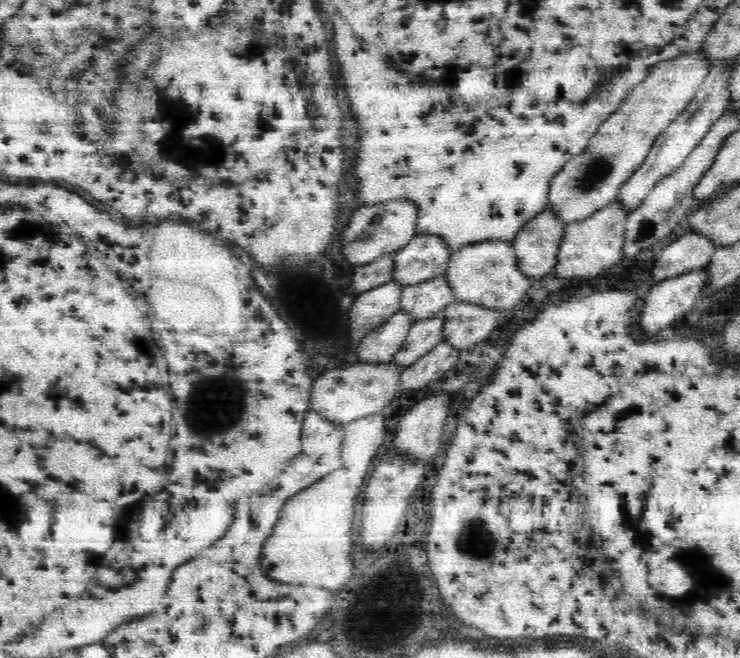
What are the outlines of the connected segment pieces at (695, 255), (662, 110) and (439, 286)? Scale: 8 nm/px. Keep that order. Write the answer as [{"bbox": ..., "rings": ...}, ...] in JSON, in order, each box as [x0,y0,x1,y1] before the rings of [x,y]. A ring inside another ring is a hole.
[{"bbox":[652,229,715,282],"rings":[[[681,229],[676,239],[657,255],[652,280],[662,282],[707,266],[715,250],[705,236],[693,230]]]},{"bbox":[548,50,710,225],"rings":[[[701,50],[652,66],[646,78],[599,127],[588,146],[555,174],[548,191],[549,208],[566,225],[590,218],[608,202],[617,200],[620,187],[646,160],[655,139],[694,100],[709,72],[710,62]]]},{"bbox":[400,274,453,322],"rings":[[[443,274],[422,284],[402,288],[400,310],[413,322],[420,322],[438,316],[453,300],[453,290]]]}]

